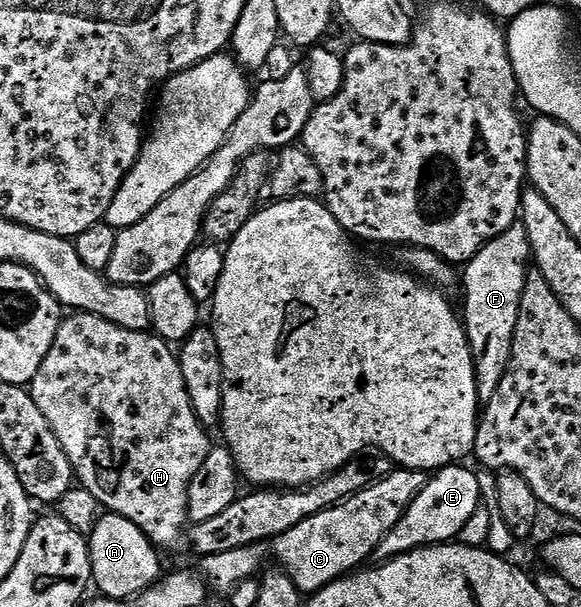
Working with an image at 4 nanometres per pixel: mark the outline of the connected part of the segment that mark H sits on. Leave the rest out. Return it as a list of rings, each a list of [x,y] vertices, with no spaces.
[[[87,312],[70,314],[63,319],[62,325],[56,330],[56,338],[52,342],[52,350],[48,350],[48,358],[40,362],[40,370],[36,370],[36,378],[28,386],[30,397],[36,402],[40,414],[48,418],[48,426],[52,426],[52,434],[60,442],[64,454],[68,454],[68,462],[74,468],[77,483],[86,488],[92,494],[92,498],[98,500],[99,505],[107,513],[128,518],[149,538],[151,544],[159,549],[174,548],[178,543],[183,543],[188,532],[190,520],[190,483],[196,478],[196,470],[204,466],[204,458],[208,458],[212,441],[211,433],[203,428],[202,423],[196,418],[196,410],[192,410],[192,398],[188,386],[185,385],[184,374],[181,372],[181,362],[175,349],[165,340],[154,335],[153,331],[137,332],[136,330],[124,330],[124,326],[116,326],[99,316],[93,316]]]

